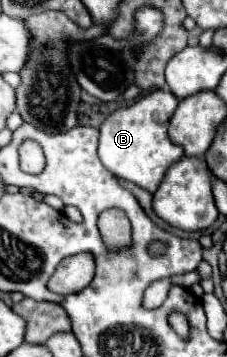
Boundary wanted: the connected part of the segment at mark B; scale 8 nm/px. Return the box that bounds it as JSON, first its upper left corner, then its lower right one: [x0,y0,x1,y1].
[99,91,183,193]

